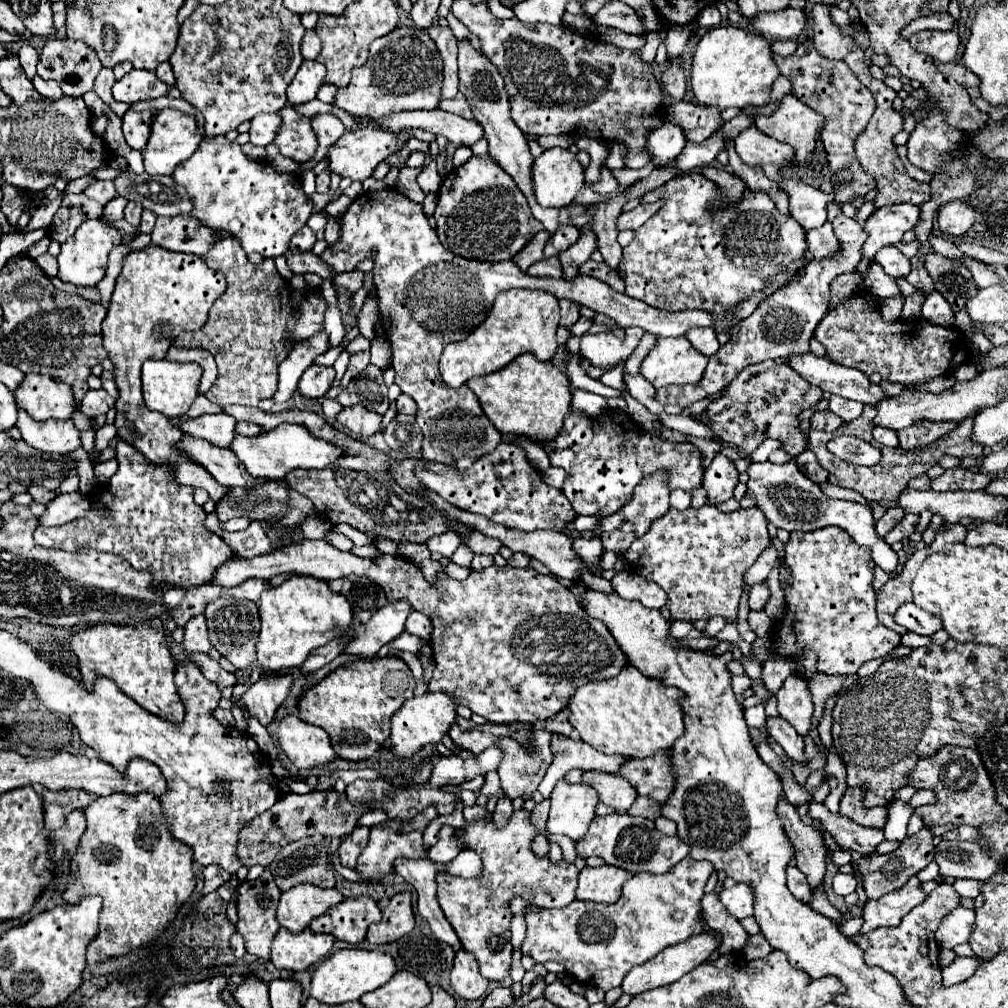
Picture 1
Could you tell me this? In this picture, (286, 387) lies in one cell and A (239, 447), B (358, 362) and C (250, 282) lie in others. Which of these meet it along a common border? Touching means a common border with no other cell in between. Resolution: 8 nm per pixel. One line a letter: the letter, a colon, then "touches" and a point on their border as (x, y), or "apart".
A: apart
B: apart
C: touches (287, 356)

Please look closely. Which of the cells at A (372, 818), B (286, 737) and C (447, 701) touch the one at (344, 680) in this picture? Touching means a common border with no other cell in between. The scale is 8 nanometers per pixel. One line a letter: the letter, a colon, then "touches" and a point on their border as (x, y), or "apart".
A: apart
B: touches (320, 728)
C: touches (394, 713)

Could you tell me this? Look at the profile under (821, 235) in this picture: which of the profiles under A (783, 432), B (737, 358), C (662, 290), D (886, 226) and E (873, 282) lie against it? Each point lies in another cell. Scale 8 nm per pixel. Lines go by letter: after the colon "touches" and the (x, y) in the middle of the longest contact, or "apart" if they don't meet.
A: apart
B: touches (832, 251)
C: touches (807, 244)
D: apart
E: apart

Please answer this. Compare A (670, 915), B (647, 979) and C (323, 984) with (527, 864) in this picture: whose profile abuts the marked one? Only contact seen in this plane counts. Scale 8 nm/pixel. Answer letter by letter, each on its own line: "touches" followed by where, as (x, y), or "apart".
A: touches (558, 907)
B: apart
C: apart

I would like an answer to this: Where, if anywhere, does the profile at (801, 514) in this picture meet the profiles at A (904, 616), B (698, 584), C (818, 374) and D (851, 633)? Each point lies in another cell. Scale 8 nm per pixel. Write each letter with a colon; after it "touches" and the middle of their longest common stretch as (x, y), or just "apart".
A: apart
B: touches (762, 513)
C: apart
D: touches (846, 532)

